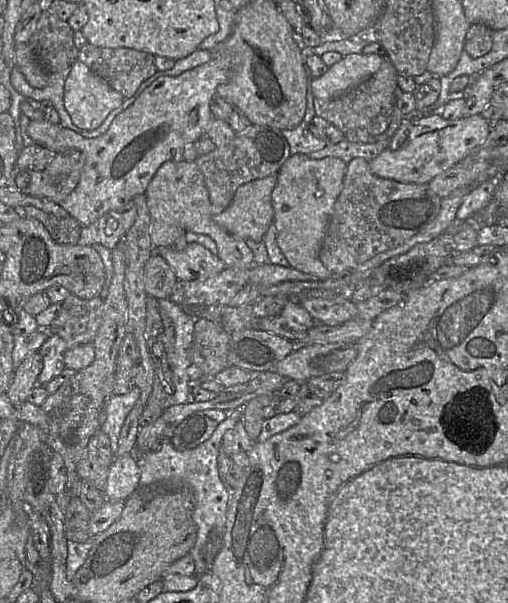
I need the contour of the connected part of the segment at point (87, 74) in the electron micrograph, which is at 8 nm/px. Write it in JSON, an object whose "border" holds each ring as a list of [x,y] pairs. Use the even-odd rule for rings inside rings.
{"border":[[[78,60],[72,65],[71,72],[64,84],[64,106],[72,122],[81,130],[95,130],[108,114],[121,106],[124,97],[112,89],[102,78],[93,73]]]}

